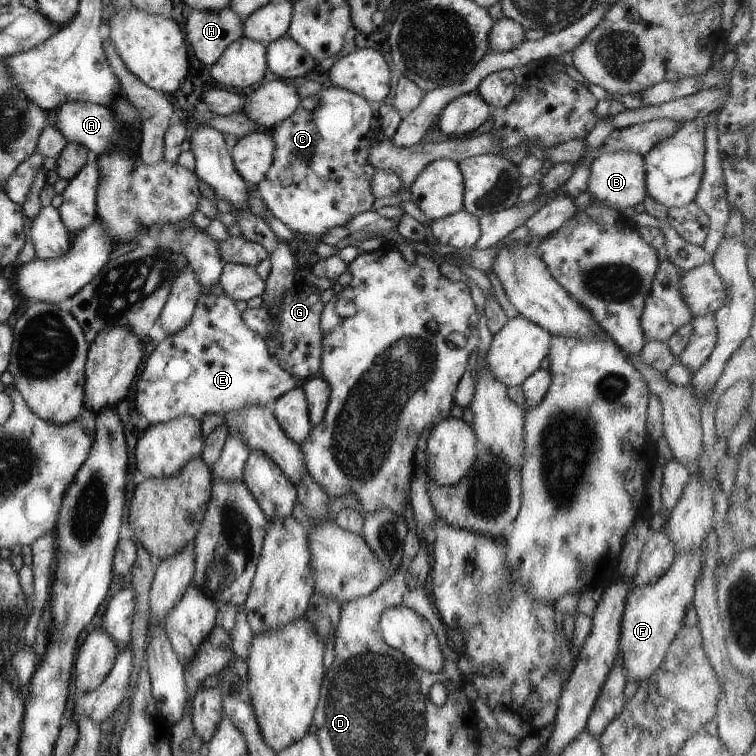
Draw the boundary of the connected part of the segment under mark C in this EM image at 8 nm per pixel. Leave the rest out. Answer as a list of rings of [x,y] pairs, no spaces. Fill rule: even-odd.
[[[323,87],[317,94],[303,98],[300,100],[297,109],[289,117],[277,123],[271,130],[269,130],[272,142],[274,143],[274,150],[272,155],[271,165],[267,168],[263,179],[257,183],[256,190],[258,191],[261,200],[265,207],[271,212],[275,219],[279,220],[285,227],[295,233],[311,236],[321,236],[325,234],[330,228],[337,226],[344,226],[351,220],[364,211],[369,211],[374,202],[373,194],[371,193],[370,181],[373,174],[376,172],[374,167],[368,162],[368,155],[372,142],[368,140],[367,133],[371,128],[371,118],[373,117],[373,108],[371,104],[367,103],[363,98],[358,95],[352,94],[347,90],[340,87]]]

